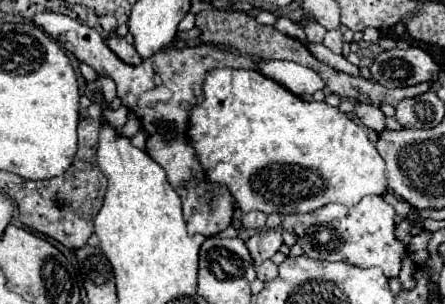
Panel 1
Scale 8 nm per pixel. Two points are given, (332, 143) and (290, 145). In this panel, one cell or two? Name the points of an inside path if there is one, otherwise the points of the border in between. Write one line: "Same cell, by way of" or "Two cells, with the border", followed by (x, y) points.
Same cell, by way of (305, 161)

